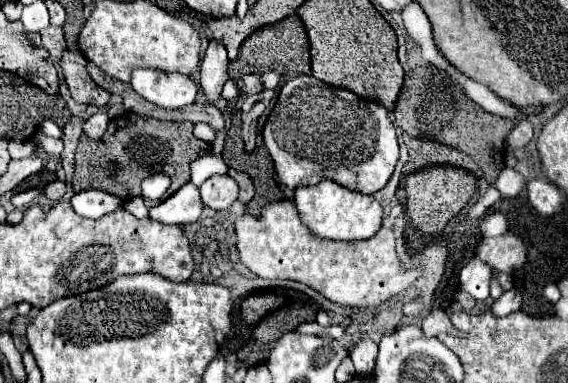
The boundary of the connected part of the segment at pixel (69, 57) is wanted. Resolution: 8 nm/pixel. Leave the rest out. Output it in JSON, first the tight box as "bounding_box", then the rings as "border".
{"bounding_box":[59,50,111,108],"border":[[[65,50],[59,66],[63,70],[63,76],[65,76],[65,82],[69,86],[71,98],[75,102],[93,104],[93,106],[99,106],[99,108],[103,108],[109,102],[111,94],[91,80],[91,76],[85,68],[85,58],[79,52]]]}

